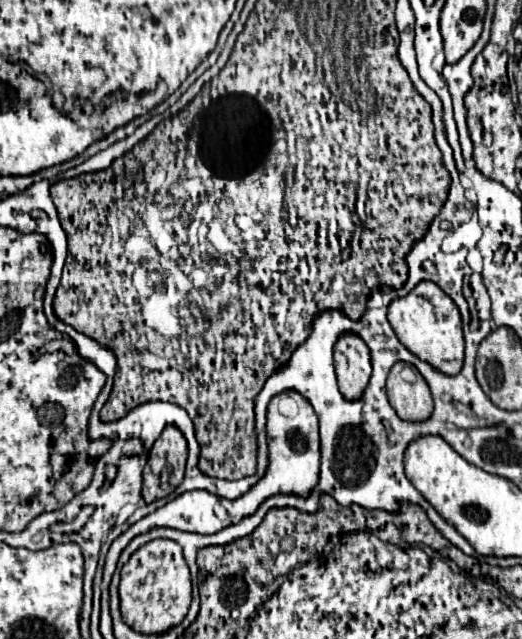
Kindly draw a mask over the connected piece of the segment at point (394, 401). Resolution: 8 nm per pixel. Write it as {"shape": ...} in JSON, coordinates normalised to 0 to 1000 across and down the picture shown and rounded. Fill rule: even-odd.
{"shape":[[[761,567],[745,582],[741,592],[745,629],[768,657],[818,657],[818,651],[826,651],[830,645],[830,623],[822,604],[803,582],[795,598],[780,598],[768,585],[776,576],[780,576],[776,567]]]}

